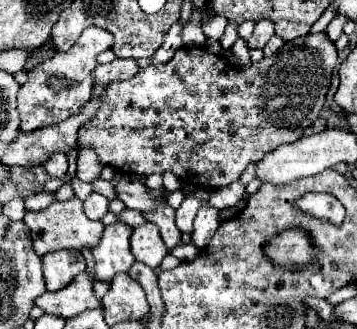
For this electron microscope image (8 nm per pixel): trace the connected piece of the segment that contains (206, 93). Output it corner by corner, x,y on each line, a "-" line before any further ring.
324,31
322,33
314,33
314,35
308,33
302,39
286,41
284,47
276,55
264,57
262,61
252,63
248,69
240,69
236,65
230,65
222,55
212,55
204,47
180,47
168,63
164,63
160,67
148,65
148,67
140,69
132,79
122,81
122,83
110,83
108,85
106,91
104,91
104,97
102,97
102,105
98,107
94,119
90,119
78,131
78,149
86,149
86,147
94,149
96,155
98,155
100,165
104,165
104,167
116,167
118,171
122,171
126,175
134,175
134,173
138,173
138,175
150,175
150,173
172,171
180,179
184,179
186,183
192,183
196,187
204,187
204,189
226,187
226,185
234,183
250,163
258,163
266,153
274,151
278,145
298,141
300,135
302,135
302,131
306,127
310,127
318,119
318,113
320,113
320,109
324,105
326,91
330,87
330,75
332,75
334,65
336,65
336,45
328,39
328,35

